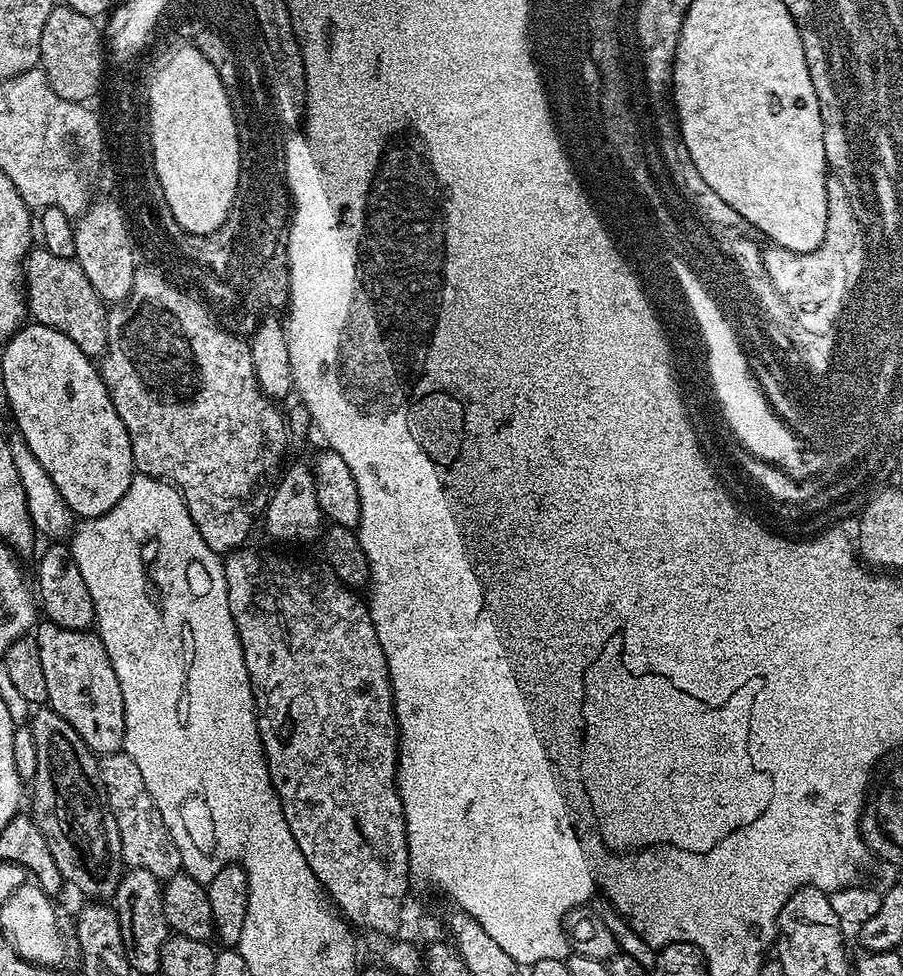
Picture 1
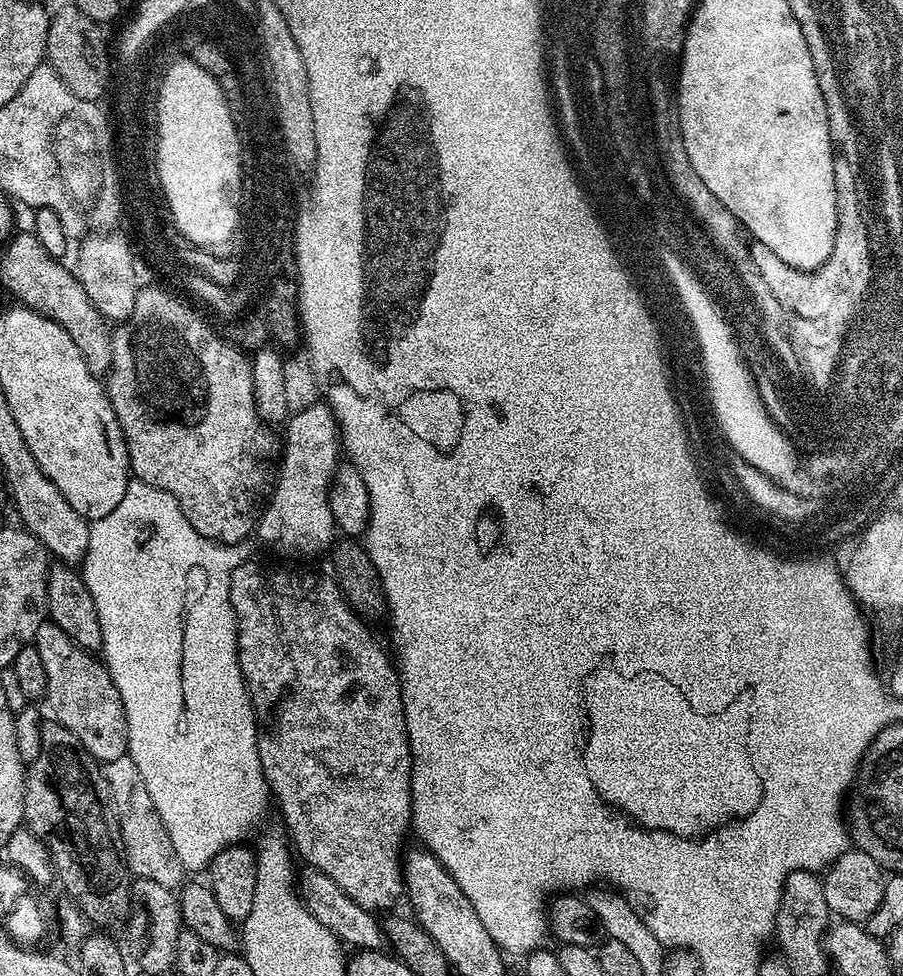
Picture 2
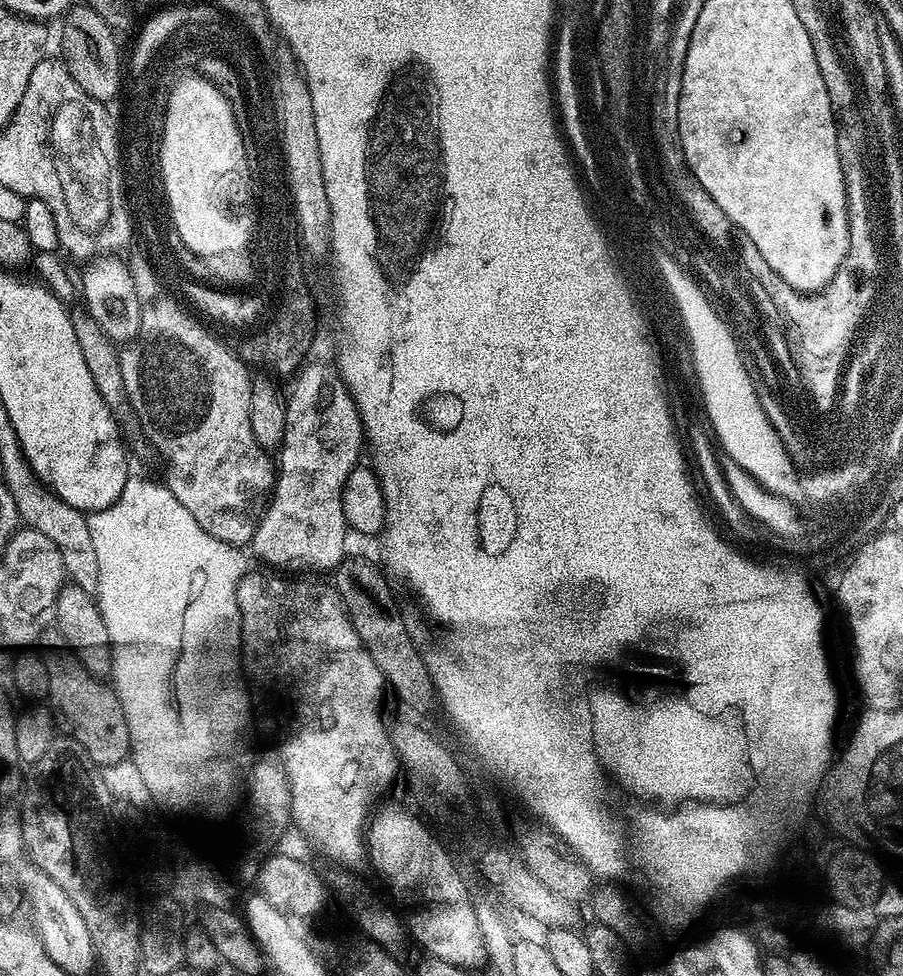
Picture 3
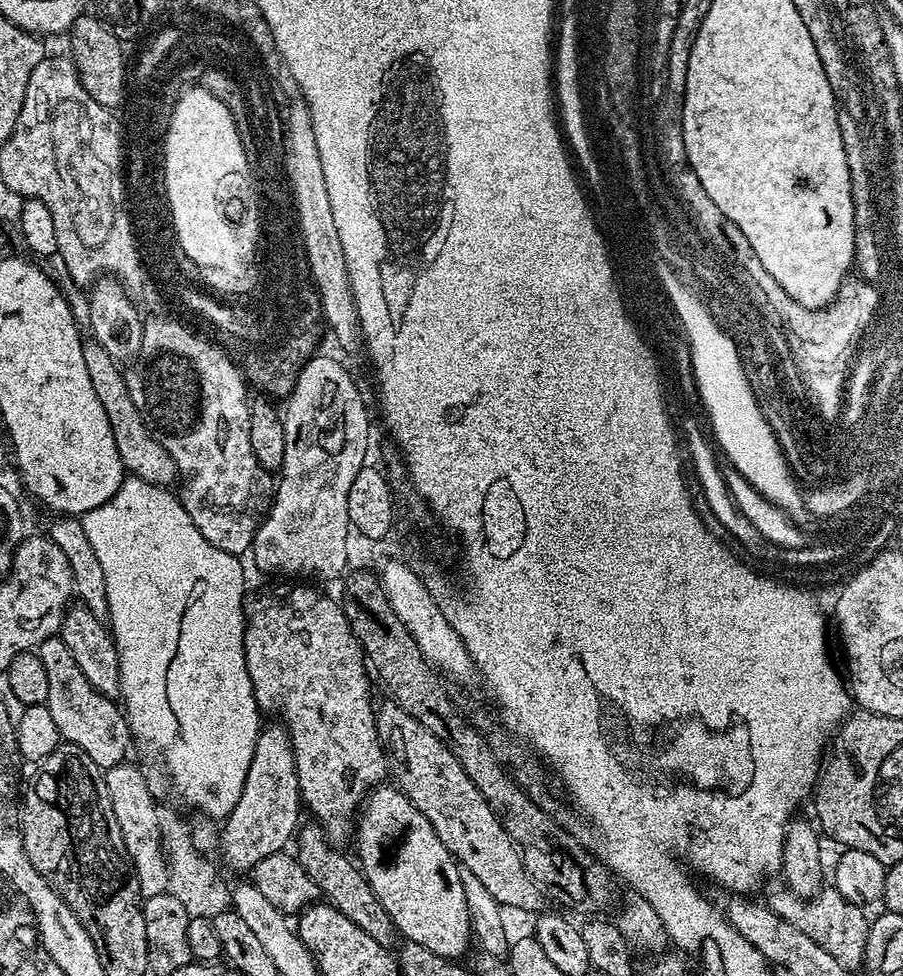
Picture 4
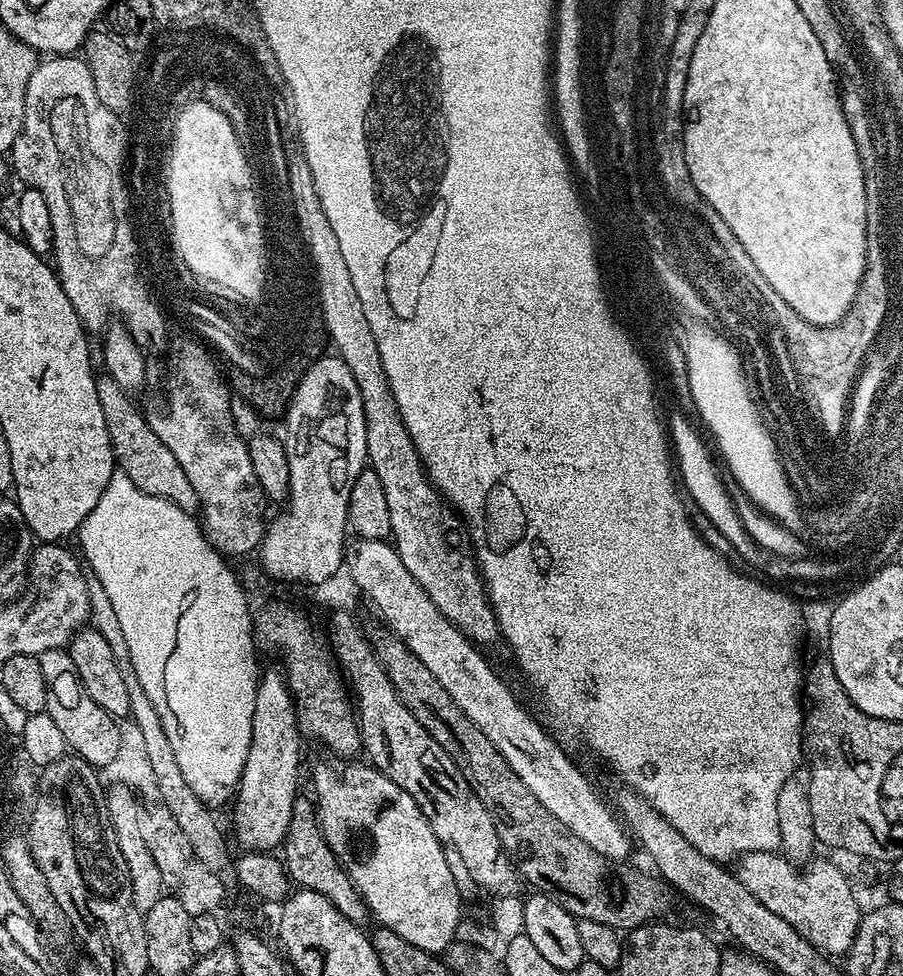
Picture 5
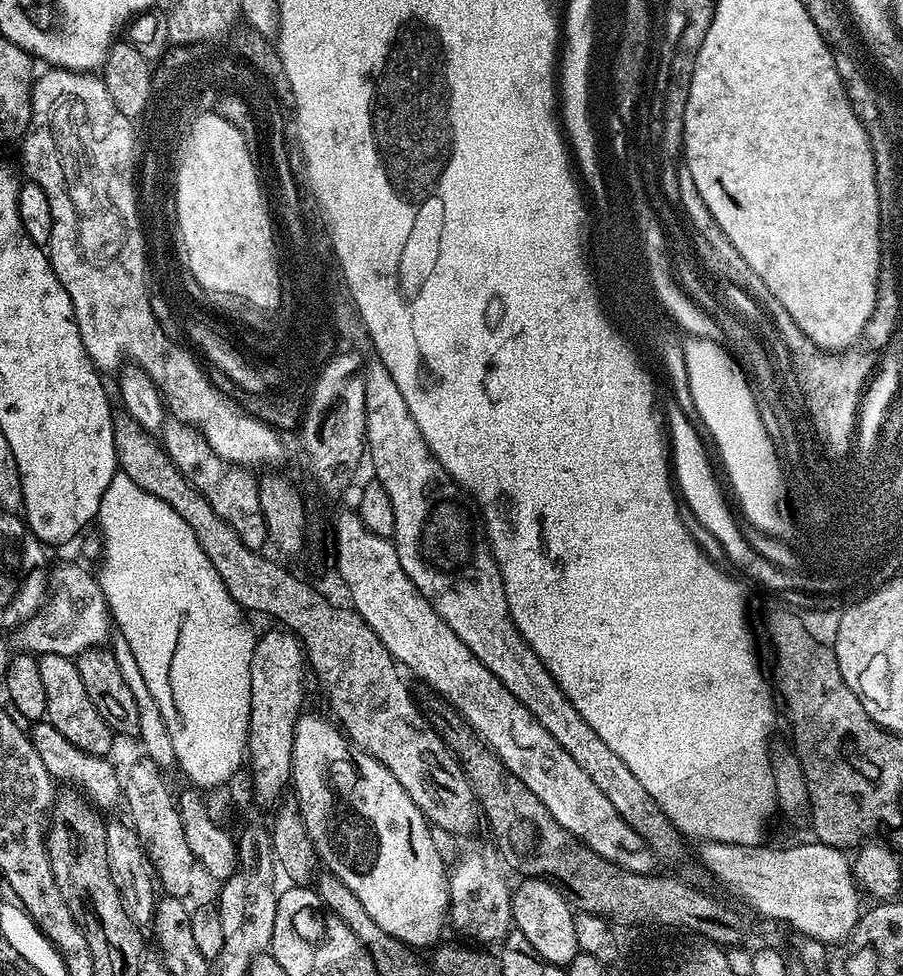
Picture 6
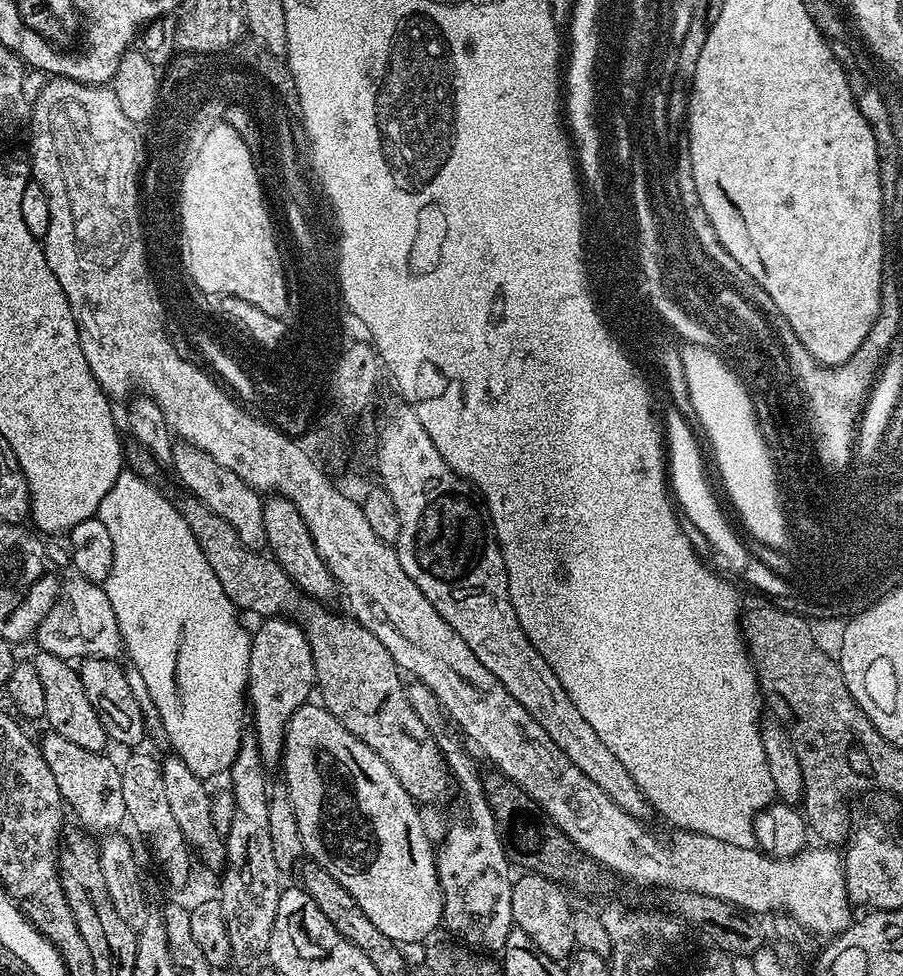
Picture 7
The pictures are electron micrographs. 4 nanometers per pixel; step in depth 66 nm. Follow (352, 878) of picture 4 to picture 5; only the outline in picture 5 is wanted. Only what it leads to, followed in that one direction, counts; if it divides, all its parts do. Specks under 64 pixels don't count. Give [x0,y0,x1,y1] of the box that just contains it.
[282,795,370,925]

